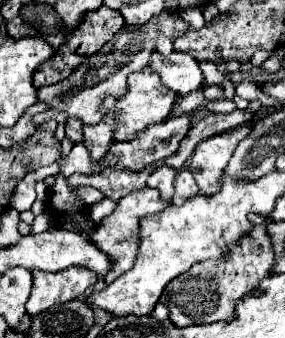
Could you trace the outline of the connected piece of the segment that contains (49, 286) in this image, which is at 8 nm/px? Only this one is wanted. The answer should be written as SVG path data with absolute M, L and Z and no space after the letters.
M71 266L63 272L39 272L33 268L33 290L27 300L27 314L35 316L53 304L79 298L87 288L95 286L97 274L89 268Z

